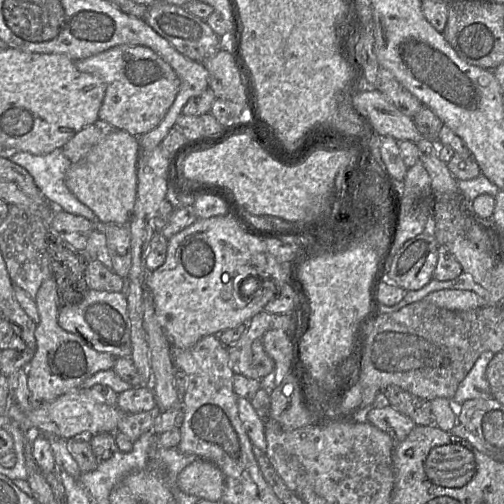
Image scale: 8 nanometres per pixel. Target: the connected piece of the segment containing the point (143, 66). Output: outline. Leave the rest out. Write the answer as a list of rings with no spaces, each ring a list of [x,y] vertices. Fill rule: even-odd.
[[[118,45],[75,63],[79,71],[98,76],[106,84],[99,119],[137,138],[161,122],[180,88],[172,67],[146,46]]]

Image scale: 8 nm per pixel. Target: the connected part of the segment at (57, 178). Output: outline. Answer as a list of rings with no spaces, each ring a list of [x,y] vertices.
[[[61,148],[44,155],[17,151],[11,154],[9,159],[23,167],[32,176],[46,200],[58,210],[82,216],[92,223],[99,221],[97,216],[66,186],[65,174],[72,163]]]

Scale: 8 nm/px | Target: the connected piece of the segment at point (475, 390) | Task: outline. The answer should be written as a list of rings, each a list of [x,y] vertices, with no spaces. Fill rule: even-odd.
[[[483,352],[466,377],[460,382],[454,397],[451,399],[456,407],[467,400],[492,398],[490,385],[486,378],[486,369],[493,356],[493,352]]]

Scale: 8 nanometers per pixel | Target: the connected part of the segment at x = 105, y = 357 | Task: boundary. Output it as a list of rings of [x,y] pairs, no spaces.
[[[53,278],[44,281],[35,297],[39,313],[36,324],[36,352],[27,364],[28,388],[41,403],[52,402],[81,385],[100,371],[113,369],[116,358],[108,353],[94,350],[86,341],[60,327],[58,322],[59,298]]]

